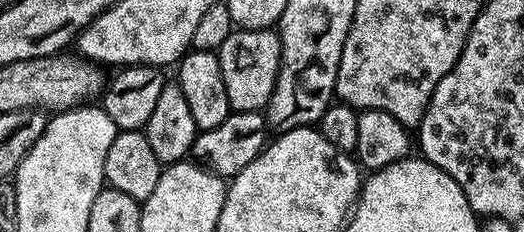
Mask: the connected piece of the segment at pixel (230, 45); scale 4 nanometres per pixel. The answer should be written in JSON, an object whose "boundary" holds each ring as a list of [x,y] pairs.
{"boundary":[[[273,28],[238,29],[230,33],[228,39],[216,50],[220,71],[224,75],[224,91],[228,91],[228,103],[235,113],[259,112],[269,105],[274,88],[278,83],[278,72],[282,69],[282,39]]]}

